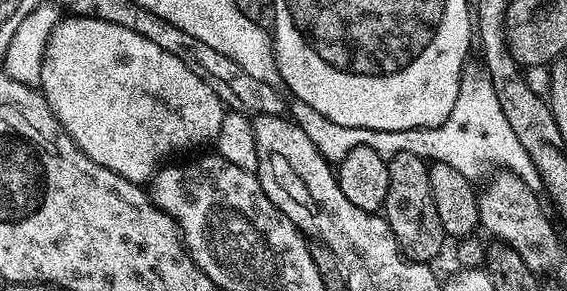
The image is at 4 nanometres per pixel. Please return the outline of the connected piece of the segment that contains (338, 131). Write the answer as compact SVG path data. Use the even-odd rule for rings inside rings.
M468 62L463 65L461 82L457 90L457 102L453 102L453 110L449 110L449 118L432 128L410 128L409 130L369 130L368 128L350 128L337 126L337 122L329 122L313 106L305 106L305 102L295 100L289 108L290 115L305 134L309 134L309 142L317 146L317 150L329 162L338 162L349 154L349 150L357 150L357 146L369 146L369 150L377 150L385 161L391 160L393 154L417 154L417 158L428 162L445 162L465 174L465 178L478 181L478 176L486 168L506 170L516 176L532 190L543 188L543 179L539 176L537 166L525 154L525 146L517 142L517 134L509 127L505 113L501 110L501 102L497 102L497 94L493 90L493 82L489 82L487 68L482 62Z

